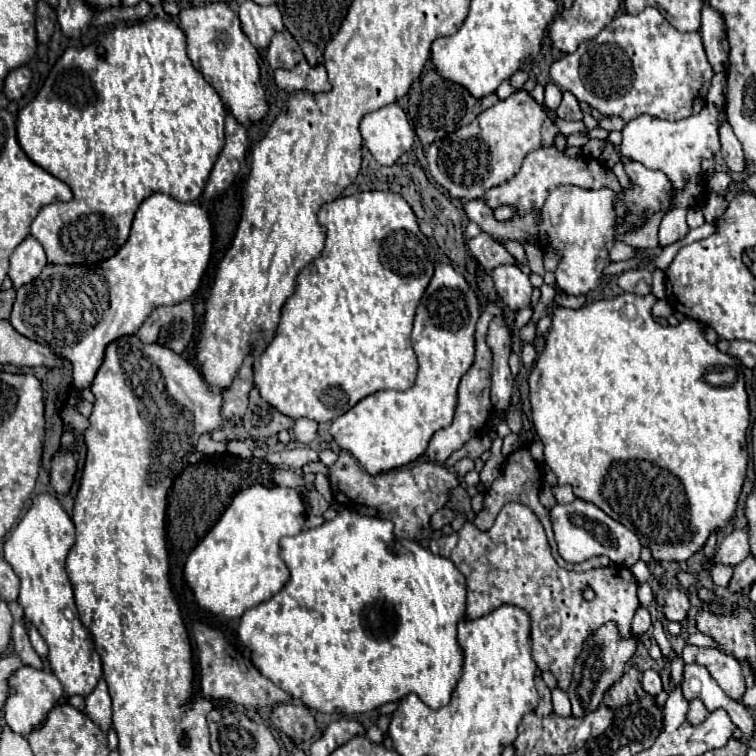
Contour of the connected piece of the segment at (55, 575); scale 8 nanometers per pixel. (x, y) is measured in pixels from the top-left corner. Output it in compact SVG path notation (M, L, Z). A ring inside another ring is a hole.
M39 494L33 498L33 506L7 536L3 552L5 560L17 574L21 588L17 602L23 606L25 616L35 624L43 636L49 654L49 666L57 680L61 682L65 696L75 694L89 696L101 678L101 658L93 648L89 632L79 620L75 608L73 586L65 572L65 558L75 544L75 526L67 512L61 508L59 500L49 494Z

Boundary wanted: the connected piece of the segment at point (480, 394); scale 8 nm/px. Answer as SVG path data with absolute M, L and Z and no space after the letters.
M487 304L479 316L479 322L477 322L477 328L475 328L475 362L473 366L465 372L465 376L461 378L459 382L459 390L457 390L457 408L455 408L455 418L453 418L453 424L449 428L443 428L439 432L433 434L431 442L429 442L429 448L427 448L427 458L431 462L437 462L437 464L443 464L455 450L459 450L467 440L471 440L477 430L487 422L489 418L489 372L491 372L491 358L489 358L489 348L485 344L485 334L487 334L487 326L491 322L491 318L495 314L501 314L503 310L497 306L497 304Z

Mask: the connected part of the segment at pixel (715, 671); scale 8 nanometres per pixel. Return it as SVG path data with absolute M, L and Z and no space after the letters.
M685 644L683 660L687 664L699 664L709 670L709 674L717 680L717 684L725 690L727 696L739 700L745 692L745 680L741 676L741 668L737 660L717 648L699 648L693 644Z

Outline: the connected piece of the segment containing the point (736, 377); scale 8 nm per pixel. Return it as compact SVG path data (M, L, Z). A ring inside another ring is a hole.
M623 292L609 300L591 302L579 310L555 306L551 312L551 330L545 338L545 348L539 352L531 374L529 374L529 400L531 400L531 418L533 426L543 442L543 454L545 464L551 468L551 472L557 476L559 484L571 484L577 498L585 502L593 502L599 506L605 514L611 518L617 518L623 526L629 526L639 538L643 546L649 546L655 560L661 562L683 562L689 556L693 556L697 550L701 550L711 534L711 530L717 530L735 516L737 498L745 480L747 470L747 428L749 428L749 402L745 392L745 380L741 372L741 364L715 348L715 344L709 344L705 336L701 334L695 320L683 320L677 326L661 326L653 314L651 308L655 304L655 296L637 296ZM631 302L637 308L637 314L633 318L625 318L621 314L621 308Z

